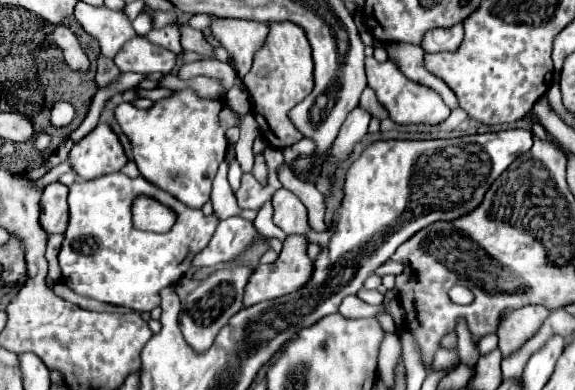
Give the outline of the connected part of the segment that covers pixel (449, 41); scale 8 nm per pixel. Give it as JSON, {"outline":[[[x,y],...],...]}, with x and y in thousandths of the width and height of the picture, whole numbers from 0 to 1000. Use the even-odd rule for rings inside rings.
{"outline":[[[788,64],[781,74],[750,74],[743,79],[732,121],[743,136],[763,136],[763,131],[791,131],[805,105],[805,64]]]}

